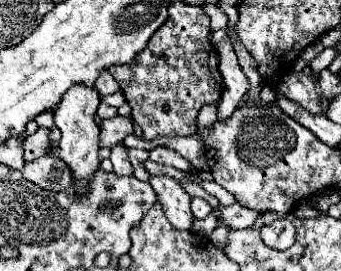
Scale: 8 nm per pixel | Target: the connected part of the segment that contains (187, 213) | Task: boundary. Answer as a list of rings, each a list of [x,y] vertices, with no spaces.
[[[151,174],[149,184],[157,192],[157,200],[161,202],[163,212],[171,220],[171,224],[179,230],[189,230],[193,222],[191,204],[189,204],[191,196],[185,192],[181,182],[175,178],[167,178],[165,174],[161,176]]]

